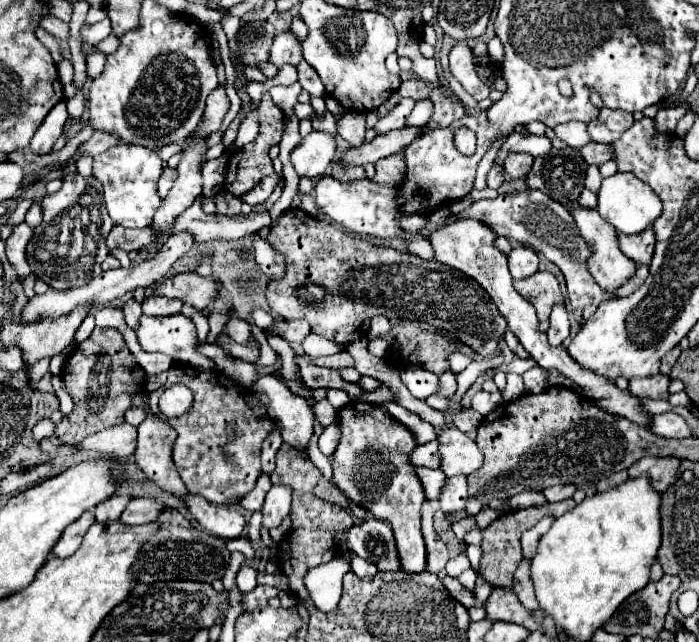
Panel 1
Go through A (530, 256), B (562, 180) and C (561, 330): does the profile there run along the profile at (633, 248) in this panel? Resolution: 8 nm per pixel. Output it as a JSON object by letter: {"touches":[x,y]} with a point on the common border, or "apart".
{"A":"apart","B":"apart","C":"apart"}

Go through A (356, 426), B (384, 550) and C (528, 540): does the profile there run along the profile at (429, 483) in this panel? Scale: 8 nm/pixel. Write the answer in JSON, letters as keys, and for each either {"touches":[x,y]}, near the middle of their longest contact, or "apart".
{"A":{"touches":[420,483]},"B":"apart","C":"apart"}

